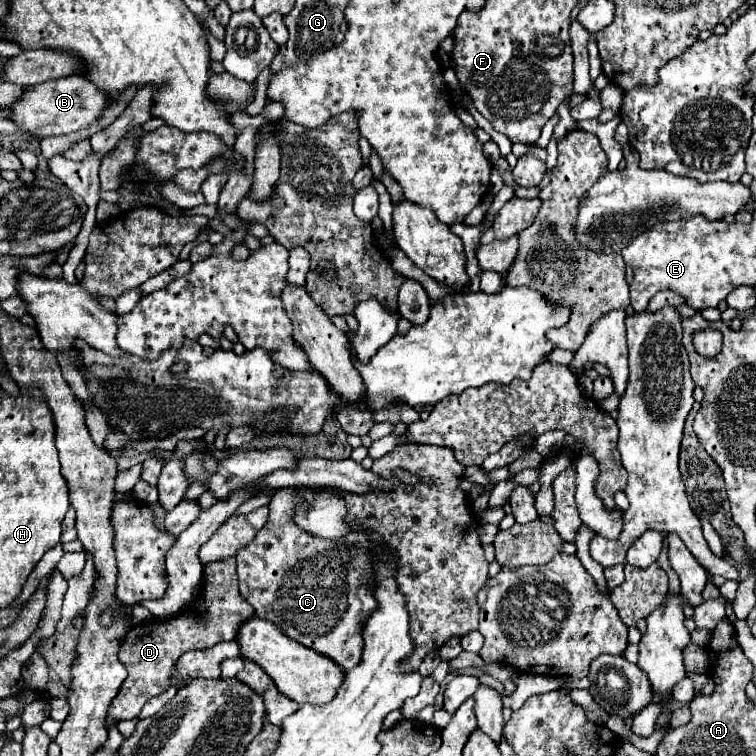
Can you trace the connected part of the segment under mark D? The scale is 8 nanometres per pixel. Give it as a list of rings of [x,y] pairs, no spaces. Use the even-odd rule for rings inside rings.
[[[235,559],[219,561],[217,565],[205,565],[203,569],[203,595],[209,607],[209,613],[205,617],[199,617],[197,613],[181,613],[173,619],[165,621],[151,621],[145,625],[137,625],[127,633],[127,639],[119,651],[121,663],[127,667],[129,677],[121,685],[117,697],[113,699],[107,717],[105,727],[109,729],[111,723],[119,723],[123,719],[133,719],[139,715],[141,707],[151,699],[161,695],[169,689],[169,673],[173,671],[173,665],[179,661],[183,653],[189,649],[207,649],[221,641],[233,641],[237,637],[239,625],[253,617],[253,607],[241,599],[237,589],[237,575],[235,575]]]

